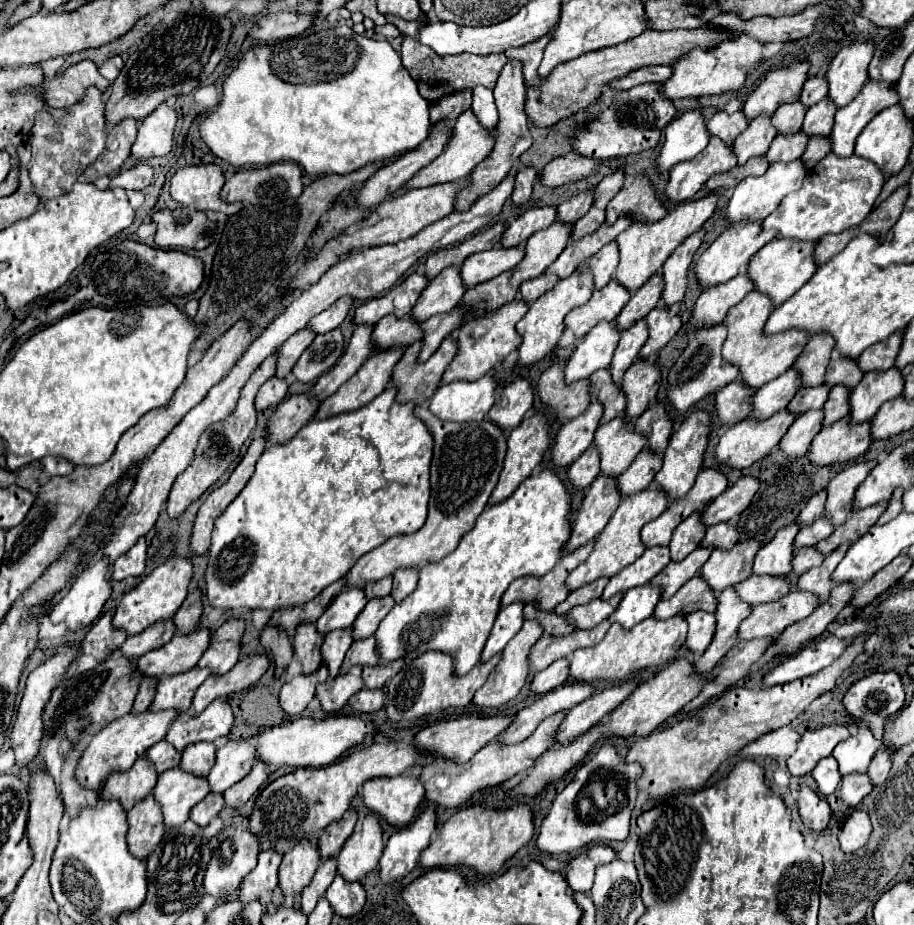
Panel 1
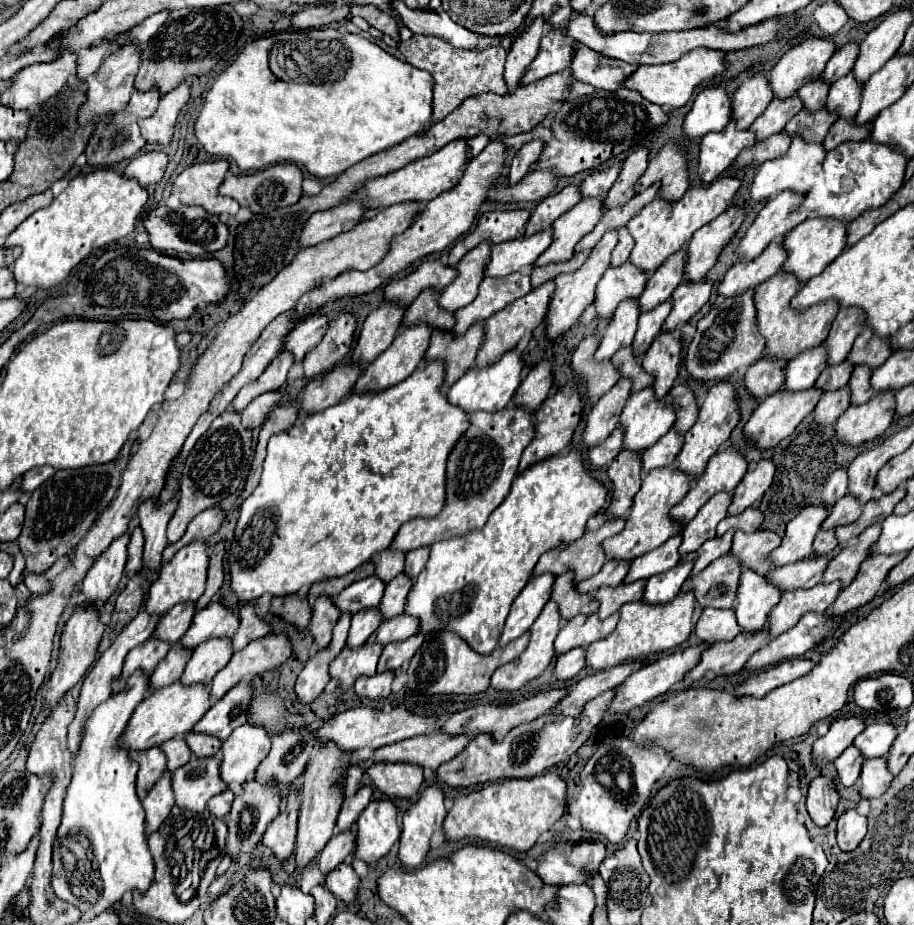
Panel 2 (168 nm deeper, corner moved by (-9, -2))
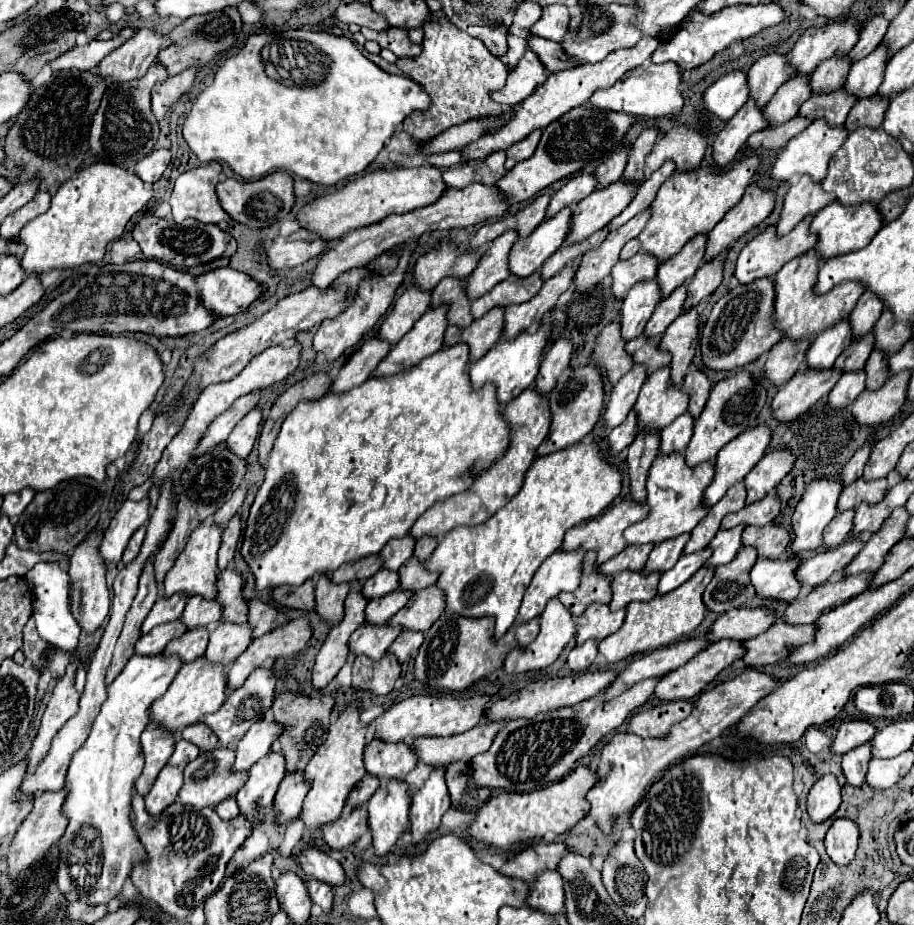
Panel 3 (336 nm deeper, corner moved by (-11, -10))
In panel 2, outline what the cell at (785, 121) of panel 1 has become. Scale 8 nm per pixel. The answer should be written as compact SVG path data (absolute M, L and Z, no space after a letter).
M818 80L818 82L810 82L810 84L802 86L796 94L798 94L798 98L804 102L804 108L806 108L808 112L818 112L818 110L824 108L824 104L826 104L828 88L830 88L830 86L826 86L824 82Z

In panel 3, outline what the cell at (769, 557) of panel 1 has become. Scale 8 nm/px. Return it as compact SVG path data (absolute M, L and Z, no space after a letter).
M840 476L808 482L804 498L798 502L792 516L792 550L796 554L812 552L822 546L822 530L836 516L836 502L842 488L844 484L840 482Z

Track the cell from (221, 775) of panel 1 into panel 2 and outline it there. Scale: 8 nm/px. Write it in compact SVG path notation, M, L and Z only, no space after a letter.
M244 724L222 742L220 778L228 786L242 786L254 776L260 762L270 752L270 738L262 726Z

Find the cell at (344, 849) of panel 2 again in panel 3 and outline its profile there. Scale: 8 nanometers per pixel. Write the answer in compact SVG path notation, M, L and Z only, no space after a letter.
M358 806L338 818L336 822L322 826L322 836L332 850L344 850L354 844L368 830L368 810Z

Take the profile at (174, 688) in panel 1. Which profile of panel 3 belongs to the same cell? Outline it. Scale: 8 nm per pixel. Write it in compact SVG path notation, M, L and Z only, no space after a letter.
M218 622L218 626L210 632L210 642L206 648L206 658L210 662L230 664L234 662L246 646L252 642L252 626L234 624L234 622Z

